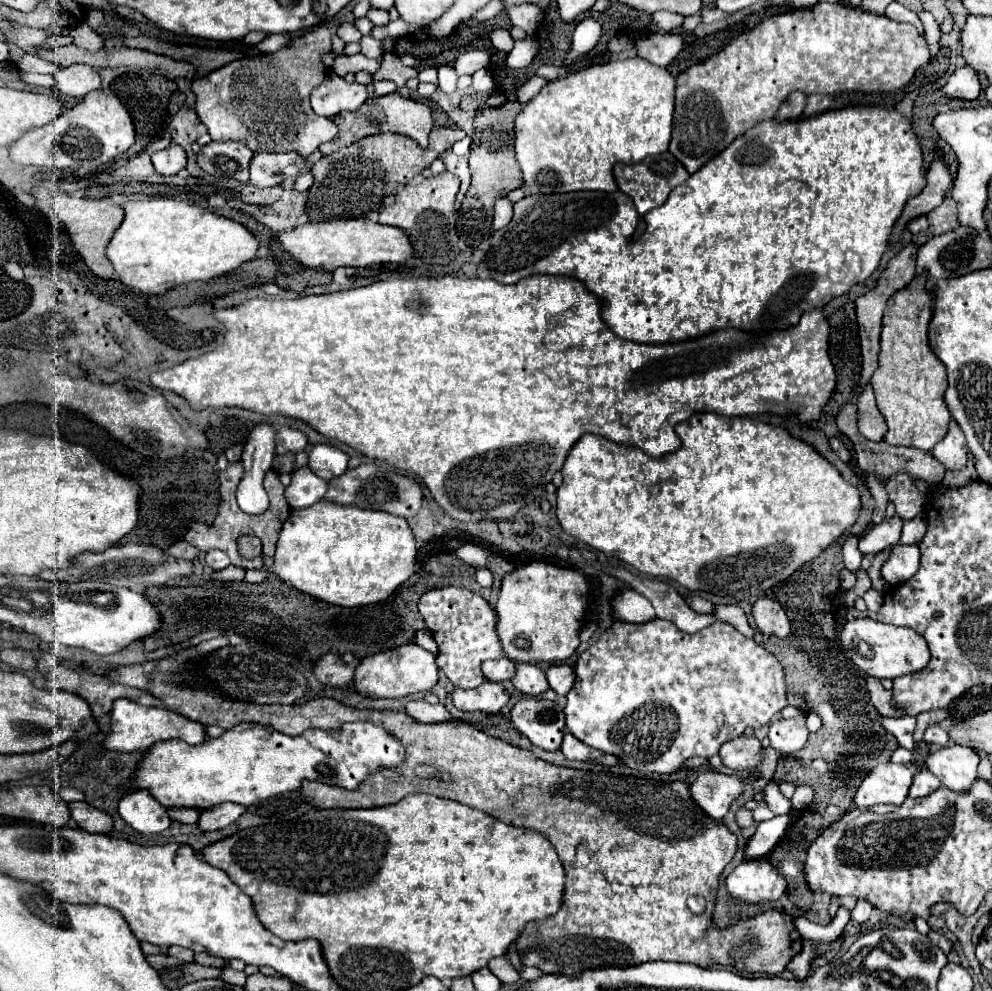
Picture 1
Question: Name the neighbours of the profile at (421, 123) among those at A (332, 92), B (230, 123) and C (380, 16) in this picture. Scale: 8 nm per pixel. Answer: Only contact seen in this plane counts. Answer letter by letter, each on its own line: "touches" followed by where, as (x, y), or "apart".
A: touches (350, 111)
B: touches (335, 135)
C: apart

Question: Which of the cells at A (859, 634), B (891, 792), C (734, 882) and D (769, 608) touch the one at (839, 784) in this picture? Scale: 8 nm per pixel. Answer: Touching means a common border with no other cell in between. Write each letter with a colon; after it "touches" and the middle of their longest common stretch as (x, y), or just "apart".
A: touches (839, 643)
B: touches (863, 779)
C: touches (778, 871)
D: touches (785, 614)

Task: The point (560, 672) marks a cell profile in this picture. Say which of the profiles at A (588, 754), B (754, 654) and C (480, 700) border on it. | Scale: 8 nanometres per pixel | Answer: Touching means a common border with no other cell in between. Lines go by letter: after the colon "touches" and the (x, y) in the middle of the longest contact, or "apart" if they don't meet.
A: apart
B: touches (574, 679)
C: apart

